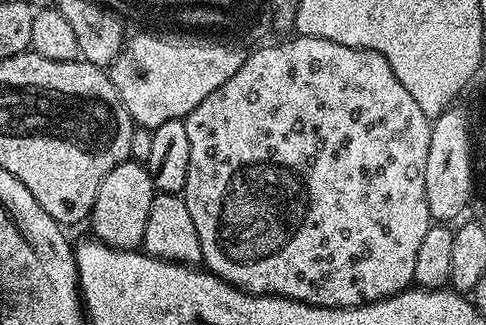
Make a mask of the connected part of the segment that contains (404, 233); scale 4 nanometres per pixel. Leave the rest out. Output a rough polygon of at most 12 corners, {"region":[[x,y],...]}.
{"region":[[371,49],[250,50],[185,116],[204,266],[413,283],[431,120]]}

